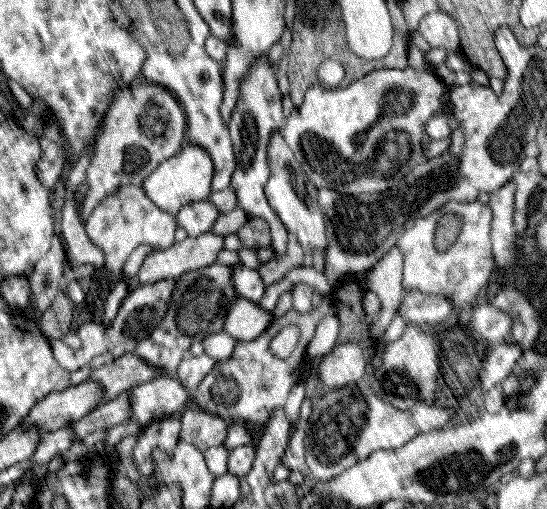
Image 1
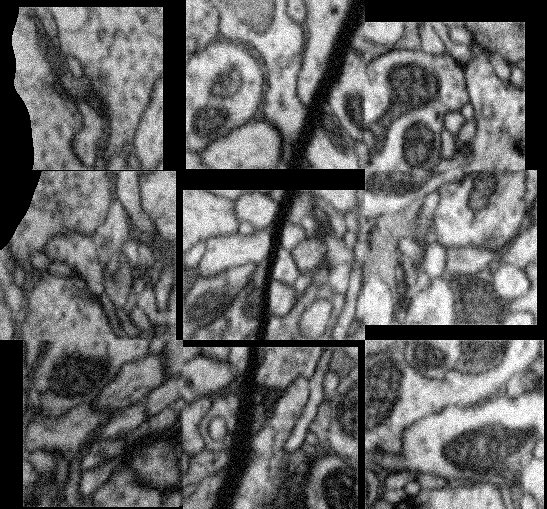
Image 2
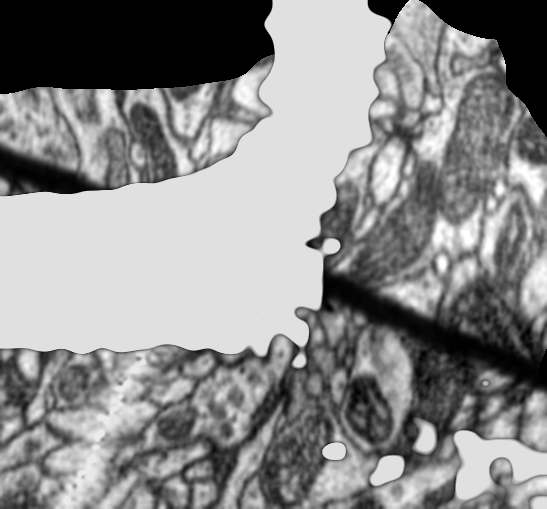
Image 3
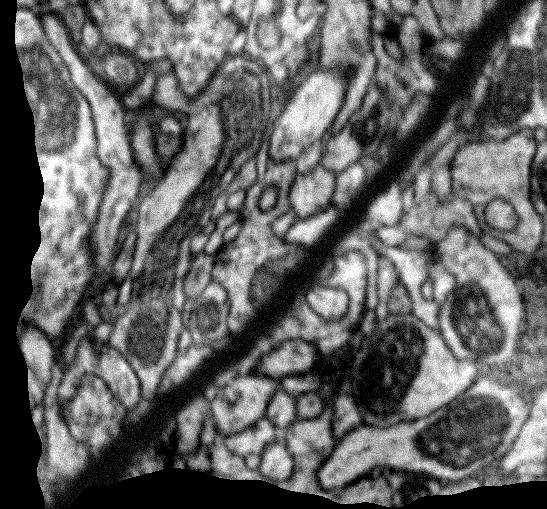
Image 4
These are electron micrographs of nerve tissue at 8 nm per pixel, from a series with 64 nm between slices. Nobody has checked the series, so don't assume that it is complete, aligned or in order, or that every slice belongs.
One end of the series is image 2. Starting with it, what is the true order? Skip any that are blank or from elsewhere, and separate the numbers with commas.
2, 1, 3, 4

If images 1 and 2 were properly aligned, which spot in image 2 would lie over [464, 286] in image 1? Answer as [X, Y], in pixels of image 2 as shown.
[494, 243]

